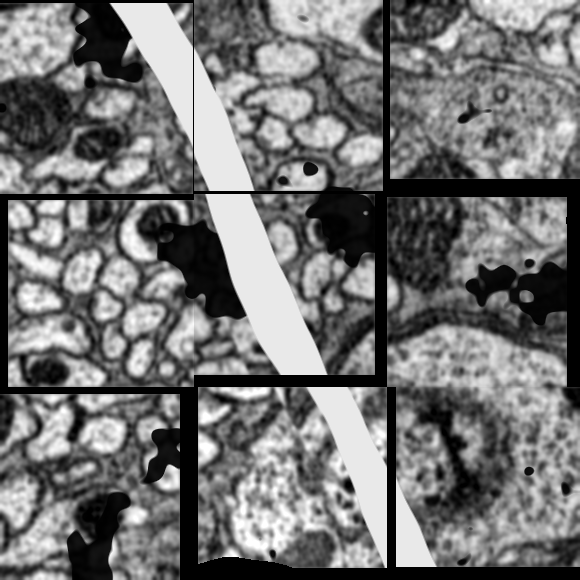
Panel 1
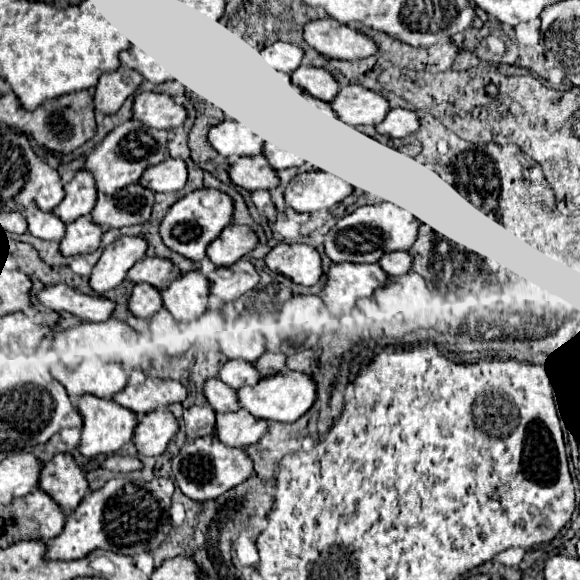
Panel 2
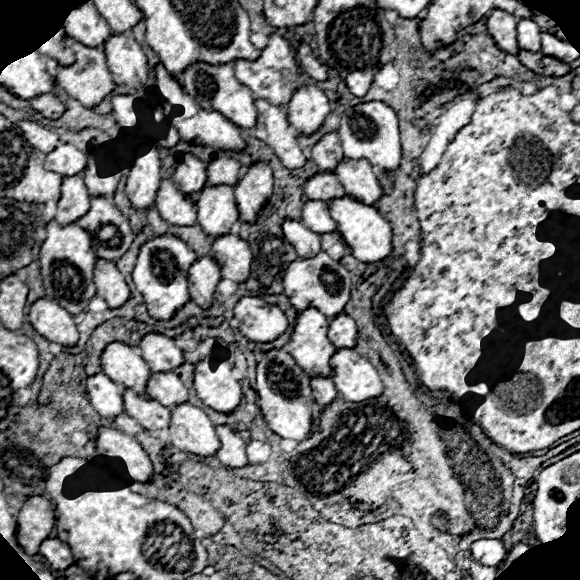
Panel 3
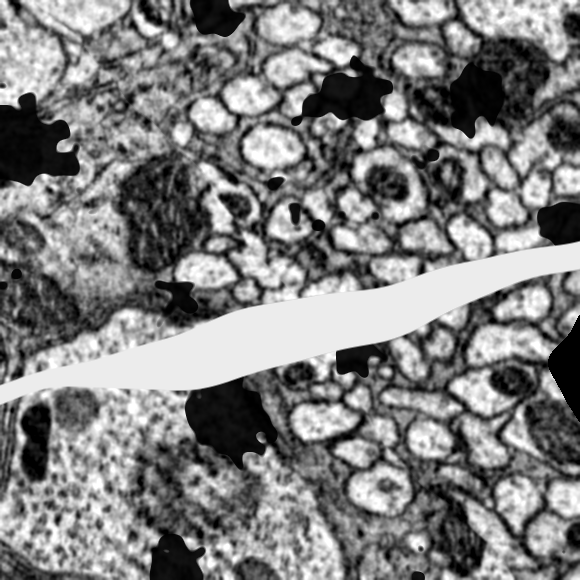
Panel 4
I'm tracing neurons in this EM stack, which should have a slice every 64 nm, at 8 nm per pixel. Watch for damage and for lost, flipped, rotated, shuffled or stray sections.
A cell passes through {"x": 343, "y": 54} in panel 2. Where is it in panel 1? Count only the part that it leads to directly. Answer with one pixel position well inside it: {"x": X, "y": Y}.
{"x": 296, "y": 61}

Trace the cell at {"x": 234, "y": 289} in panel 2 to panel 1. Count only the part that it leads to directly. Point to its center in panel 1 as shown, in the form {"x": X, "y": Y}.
{"x": 164, "y": 283}

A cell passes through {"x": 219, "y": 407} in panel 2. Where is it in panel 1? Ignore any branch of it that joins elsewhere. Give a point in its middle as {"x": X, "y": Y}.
{"x": 169, "y": 406}

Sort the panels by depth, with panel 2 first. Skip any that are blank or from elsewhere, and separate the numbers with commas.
2, 3, 4, 1

